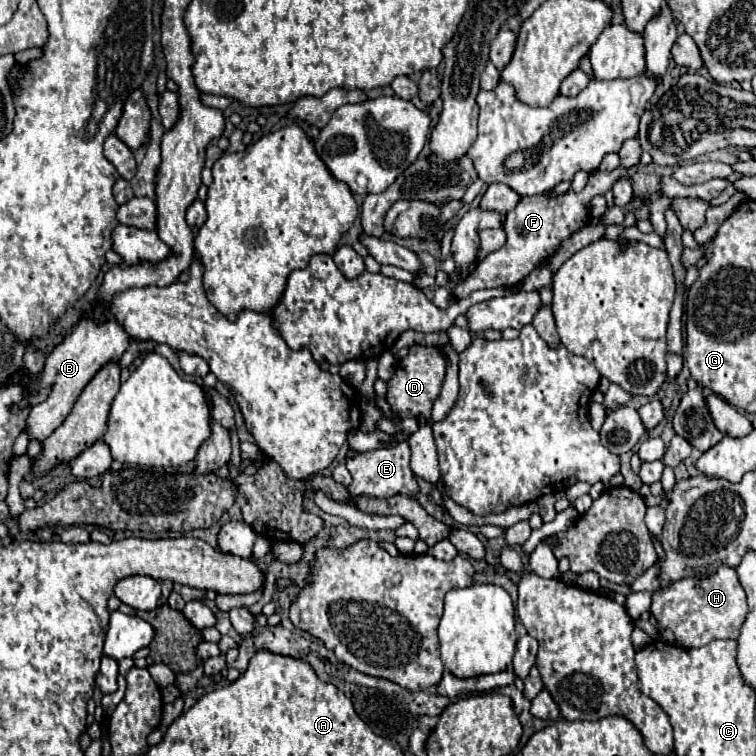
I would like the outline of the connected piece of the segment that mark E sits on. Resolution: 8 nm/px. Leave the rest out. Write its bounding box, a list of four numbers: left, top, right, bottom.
[346,441,418,497]

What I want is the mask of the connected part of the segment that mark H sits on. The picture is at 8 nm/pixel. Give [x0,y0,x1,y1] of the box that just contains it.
[650,565,748,647]

